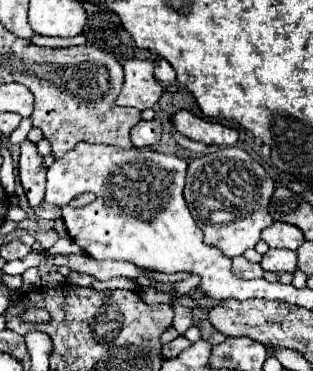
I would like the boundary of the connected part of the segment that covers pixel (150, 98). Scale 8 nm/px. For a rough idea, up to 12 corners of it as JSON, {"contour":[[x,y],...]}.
{"contour":[[127,60],[117,106],[153,108],[163,88],[151,60]]}

